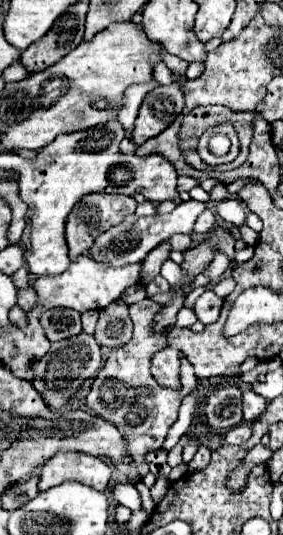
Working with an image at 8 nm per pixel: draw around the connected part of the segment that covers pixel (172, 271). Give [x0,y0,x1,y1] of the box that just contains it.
[160,258,182,286]

